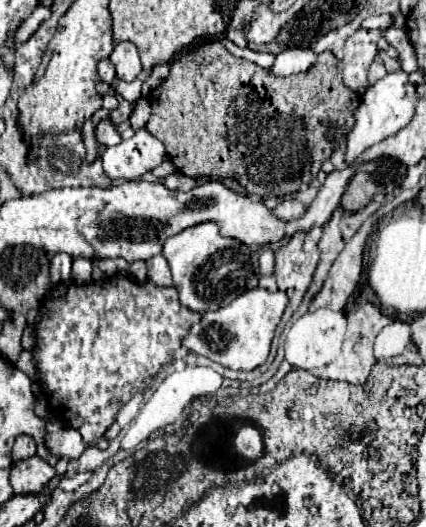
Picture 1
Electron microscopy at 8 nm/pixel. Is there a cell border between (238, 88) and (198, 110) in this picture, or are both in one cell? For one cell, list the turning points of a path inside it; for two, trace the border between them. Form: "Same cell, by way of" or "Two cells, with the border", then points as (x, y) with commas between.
Same cell, by way of (201, 112)

